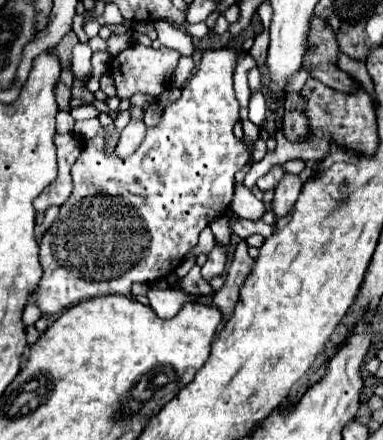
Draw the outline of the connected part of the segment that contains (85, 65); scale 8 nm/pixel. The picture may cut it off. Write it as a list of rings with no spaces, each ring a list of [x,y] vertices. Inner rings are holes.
[[[75,45],[73,49],[73,59],[71,59],[71,69],[73,69],[73,75],[75,79],[83,81],[83,83],[89,83],[91,77],[93,77],[93,69],[91,69],[91,47],[89,45]]]

